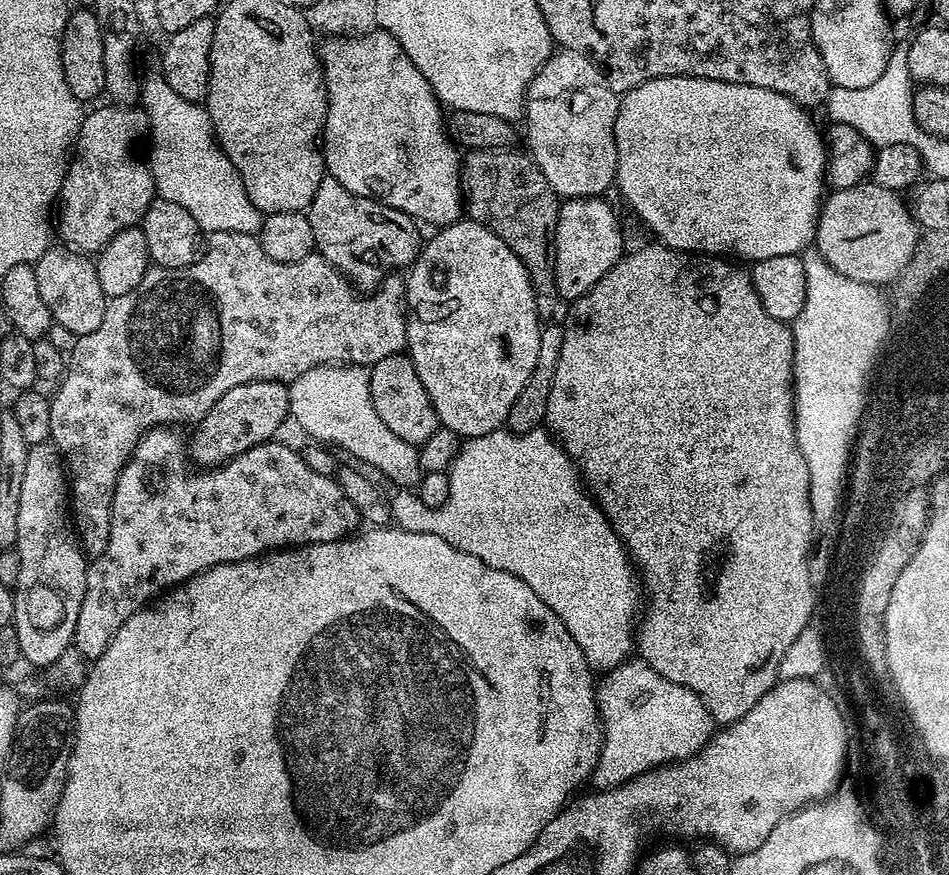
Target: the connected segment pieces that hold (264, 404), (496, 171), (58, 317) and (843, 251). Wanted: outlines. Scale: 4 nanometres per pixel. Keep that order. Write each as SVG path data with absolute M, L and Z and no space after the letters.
M255 380L222 394L201 420L191 429L190 460L196 466L227 464L238 454L259 444L267 444L289 419L288 384L279 380Z
M515 147L474 148L465 151L460 170L462 204L467 219L498 234L498 238L502 238L502 242L506 242L506 246L518 254L522 266L526 266L526 274L534 290L536 313L540 315L541 321L548 322L555 317L552 315L555 314L556 307L561 307L562 304L554 274L554 237L562 200L550 182L546 182L542 170L527 151L516 151Z
M49 247L48 251L43 252L36 260L34 267L38 274L38 291L40 297L46 301L53 324L66 326L71 333L82 337L98 330L106 314L109 297L104 295L102 285L98 282L95 263L87 255L71 247L59 247Z
M865 182L827 193L820 206L814 247L842 274L858 282L885 286L896 282L909 268L921 235L912 209L901 193Z

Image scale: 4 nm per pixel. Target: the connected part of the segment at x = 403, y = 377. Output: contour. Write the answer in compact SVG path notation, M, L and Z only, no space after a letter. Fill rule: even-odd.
M407 354L387 356L371 365L370 398L374 402L374 410L378 410L378 418L386 422L387 428L394 430L402 442L422 445L436 428L441 427L426 386L422 386L422 378L418 378L418 370L414 370L412 357Z

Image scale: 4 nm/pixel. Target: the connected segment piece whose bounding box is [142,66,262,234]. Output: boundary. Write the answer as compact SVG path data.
M159 67L143 69L142 107L148 113L152 149L146 152L146 163L152 171L156 196L178 202L205 234L209 232L237 232L256 234L260 230L262 214L252 205L242 186L238 170L226 158L216 143L207 107L203 103L186 102L170 90Z

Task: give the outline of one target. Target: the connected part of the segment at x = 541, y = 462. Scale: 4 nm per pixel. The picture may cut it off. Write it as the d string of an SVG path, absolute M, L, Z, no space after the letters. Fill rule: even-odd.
M543 427L535 428L529 432L497 430L490 434L470 436L460 445L458 463L464 468L464 524L432 524L432 534L450 542L450 546L454 546L466 554L474 554L474 558L494 566L494 570L506 570L506 574L514 574L514 578L522 578L522 582L526 582L526 586L530 586L530 590L534 590L534 594L538 594L538 598L542 598L542 602L546 602L546 606L550 606L550 610L554 610L554 614L558 614L558 618L562 618L566 630L570 630L570 638L574 638L574 642L578 642L586 662L593 670L600 673L615 668L603 680L601 678L597 685L597 704L605 735L599 761L596 763L592 775L593 787L598 790L620 787L626 781L632 780L646 771L652 771L653 768L687 760L692 755L696 755L706 745L716 726L704 700L688 687L670 682L669 679L662 677L643 661L634 660L634 662L626 662L619 666L628 655L631 653L633 655L634 652L634 621L642 608L642 584L638 579L634 561L628 555L628 549L624 547L619 534L613 530L612 523L604 517L604 511L601 510L600 505L586 491L586 485L577 469L575 460L565 452L559 440Z

